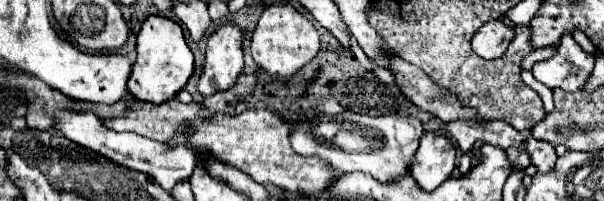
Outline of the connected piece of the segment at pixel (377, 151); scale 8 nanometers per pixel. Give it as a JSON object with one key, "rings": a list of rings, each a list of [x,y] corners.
{"rings":[[[341,106],[341,116],[323,120],[319,124],[305,122],[291,134],[291,146],[299,154],[317,154],[335,166],[337,172],[365,172],[379,182],[395,182],[407,174],[409,164],[413,162],[419,138],[423,136],[423,126],[415,118],[403,116],[361,116]]]}

